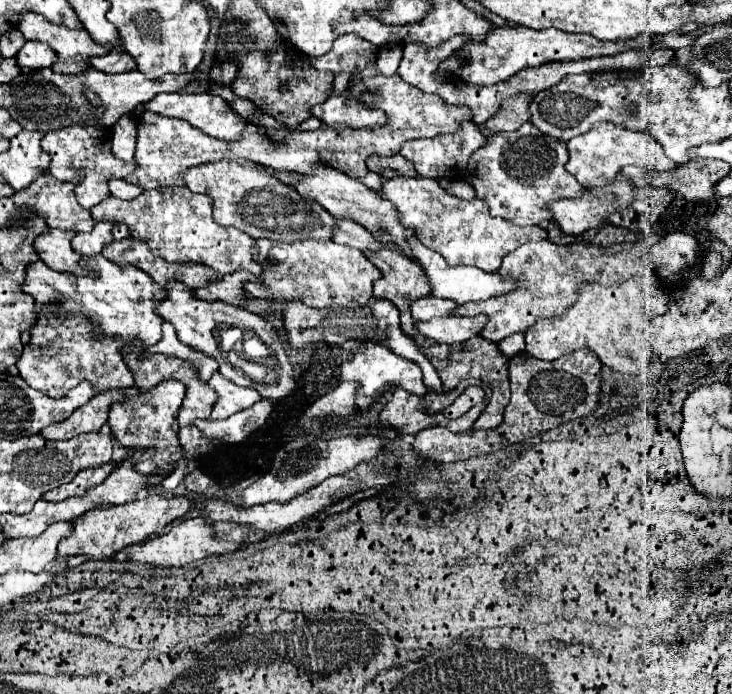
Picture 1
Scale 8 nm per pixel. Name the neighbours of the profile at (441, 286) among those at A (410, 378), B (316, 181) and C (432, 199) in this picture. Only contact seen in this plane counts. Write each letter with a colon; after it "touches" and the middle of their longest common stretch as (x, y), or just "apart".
A: apart
B: touches (411, 248)
C: touches (455, 264)

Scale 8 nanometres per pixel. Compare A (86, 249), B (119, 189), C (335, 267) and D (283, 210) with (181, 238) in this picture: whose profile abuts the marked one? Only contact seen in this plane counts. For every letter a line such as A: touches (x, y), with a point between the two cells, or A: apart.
A: touches (104, 221)
B: touches (126, 199)
C: touches (257, 259)
D: touches (214, 217)

